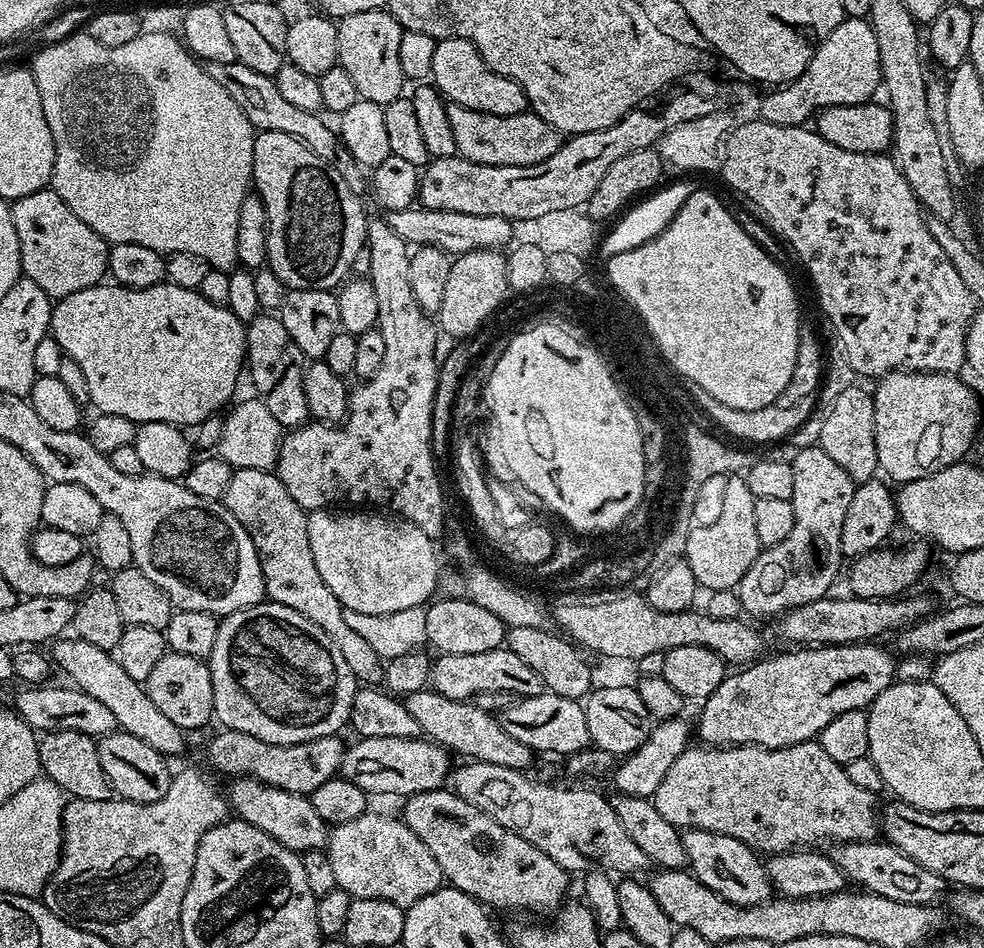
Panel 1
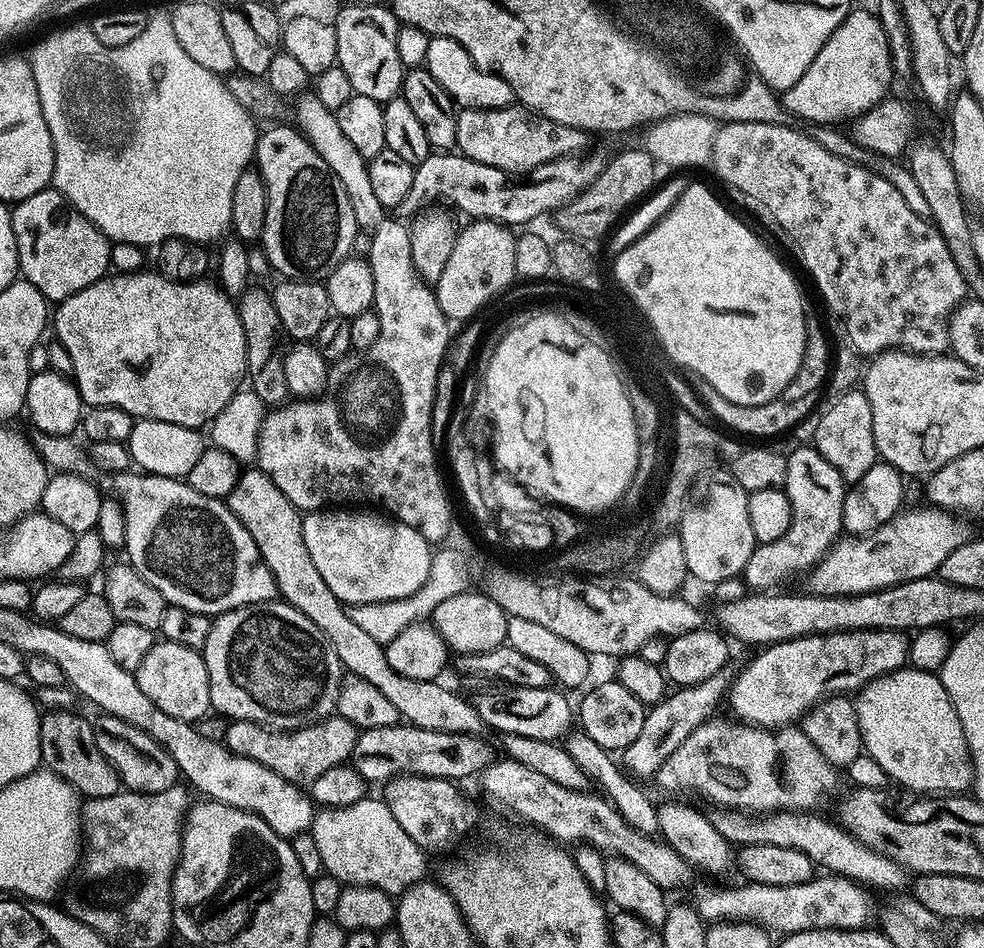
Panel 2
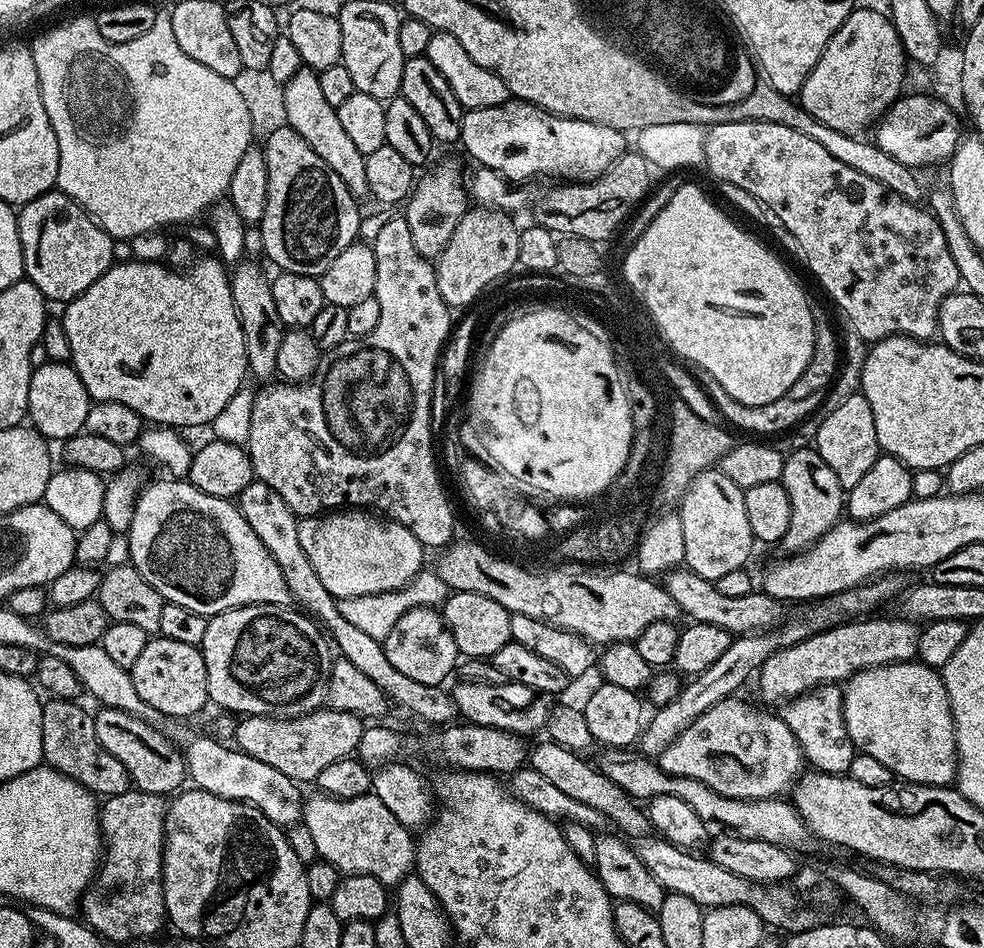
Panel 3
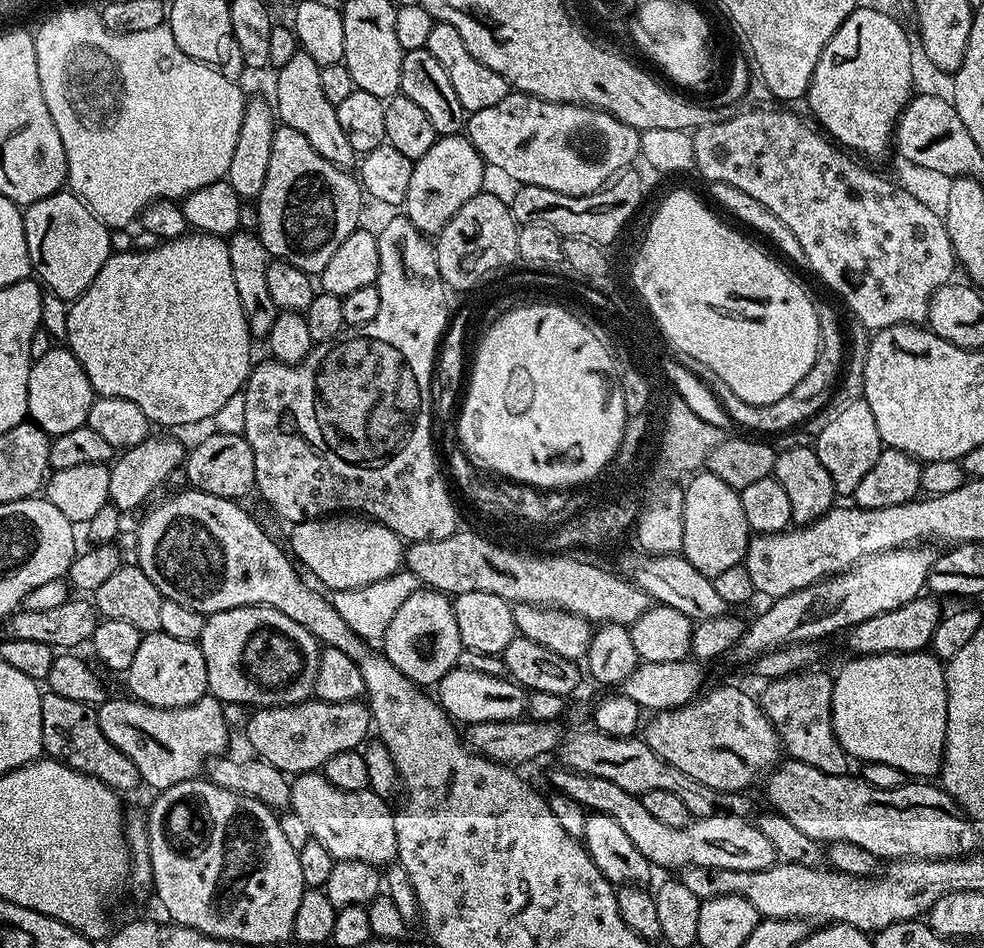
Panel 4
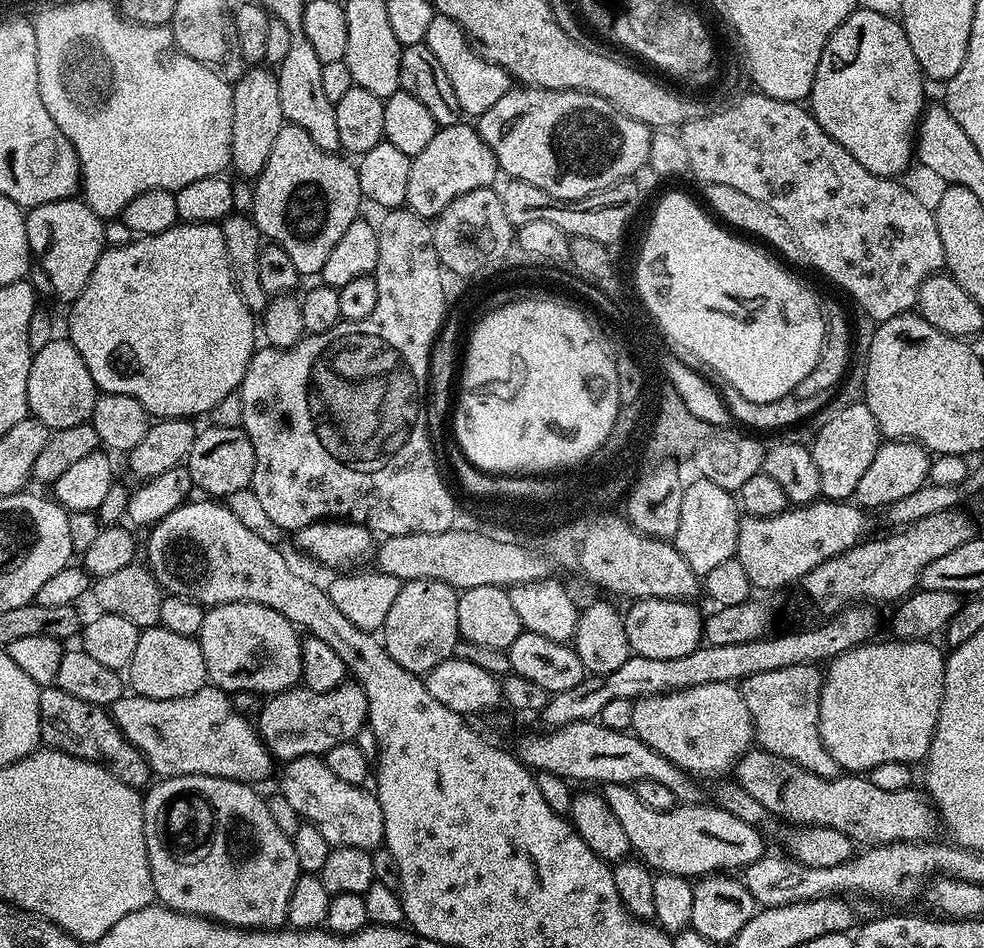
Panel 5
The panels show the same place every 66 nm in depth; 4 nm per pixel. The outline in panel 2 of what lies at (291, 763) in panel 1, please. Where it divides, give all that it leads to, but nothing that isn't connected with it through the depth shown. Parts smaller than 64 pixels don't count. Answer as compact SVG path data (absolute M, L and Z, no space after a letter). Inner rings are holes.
M338 714L305 728L284 731L269 730L263 724L245 720L234 720L228 725L223 743L234 754L274 770L274 774L280 774L286 778L286 782L307 786L314 782L314 778L326 774L326 770L334 770L334 766L349 763L358 735L358 729Z

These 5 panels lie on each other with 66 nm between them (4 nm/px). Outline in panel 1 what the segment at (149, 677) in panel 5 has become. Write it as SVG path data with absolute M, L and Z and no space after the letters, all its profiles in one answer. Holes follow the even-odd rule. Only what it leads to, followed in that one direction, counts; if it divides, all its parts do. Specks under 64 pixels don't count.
M165 651L154 670L150 670L150 678L143 681L143 686L150 702L154 702L154 706L174 722L174 726L187 730L207 725L213 719L214 690L210 670L203 660L190 658L190 654Z

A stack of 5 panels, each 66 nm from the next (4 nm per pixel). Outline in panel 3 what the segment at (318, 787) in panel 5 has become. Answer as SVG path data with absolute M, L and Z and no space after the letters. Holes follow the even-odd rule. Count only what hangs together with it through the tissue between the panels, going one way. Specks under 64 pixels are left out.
M369 794L362 798L339 800L333 796L315 795L309 795L304 801L302 822L314 837L319 859L330 862L330 866L337 868L344 876L369 876L385 886L396 886L410 875L416 863L413 833L404 828L402 822L398 822L398 818L394 818L394 814L390 814L390 810L386 810L376 796Z

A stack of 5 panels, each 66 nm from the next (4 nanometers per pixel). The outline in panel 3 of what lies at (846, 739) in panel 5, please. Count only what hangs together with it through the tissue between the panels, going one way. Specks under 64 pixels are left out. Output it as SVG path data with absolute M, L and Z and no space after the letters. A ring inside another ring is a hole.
M909 662L907 664L887 664L877 668L868 668L865 672L859 672L857 676L847 681L844 693L844 717L846 718L846 730L852 739L852 745L856 747L857 753L865 752L870 754L870 758L878 758L886 770L890 770L893 777L902 779L908 784L925 784L930 788L943 788L951 785L956 778L956 735L954 734L954 718L952 717L952 707L950 698L946 694L944 677L937 669L929 668L921 662Z

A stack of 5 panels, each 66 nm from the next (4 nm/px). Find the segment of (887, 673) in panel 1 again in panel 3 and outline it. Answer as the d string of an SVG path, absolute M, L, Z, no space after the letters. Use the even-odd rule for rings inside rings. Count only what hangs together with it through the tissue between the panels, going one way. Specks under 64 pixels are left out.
M852 618L835 628L827 628L825 632L814 634L802 642L789 648L781 648L765 662L758 673L760 679L760 696L768 704L779 705L804 693L819 688L821 684L840 684L847 682L859 672L868 668L877 668L887 664L907 664L917 659L921 629L911 620L868 620L872 618Z

